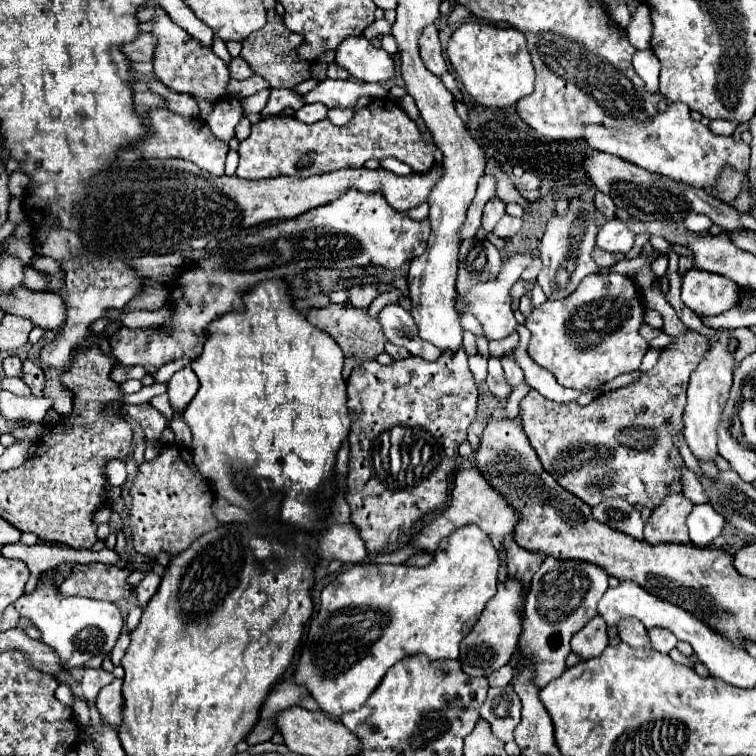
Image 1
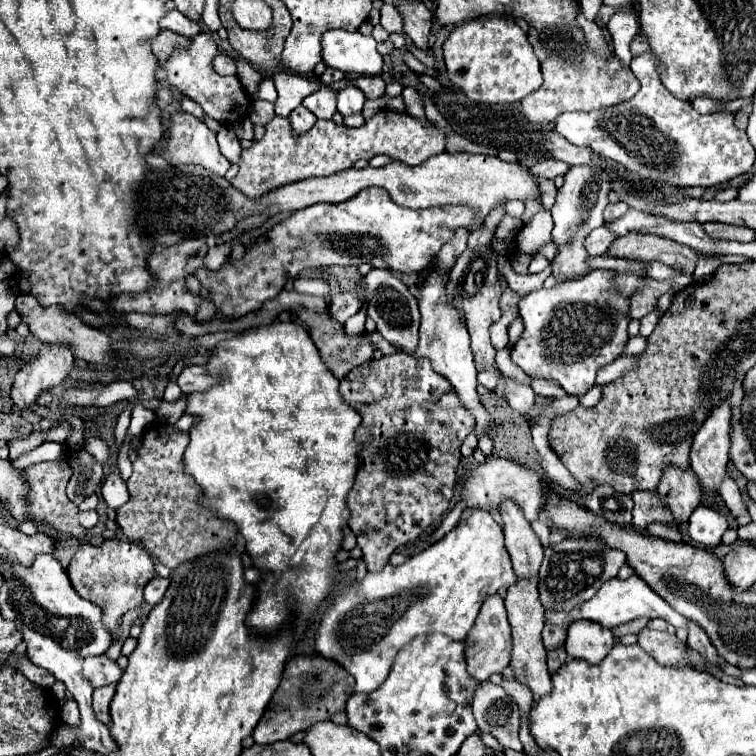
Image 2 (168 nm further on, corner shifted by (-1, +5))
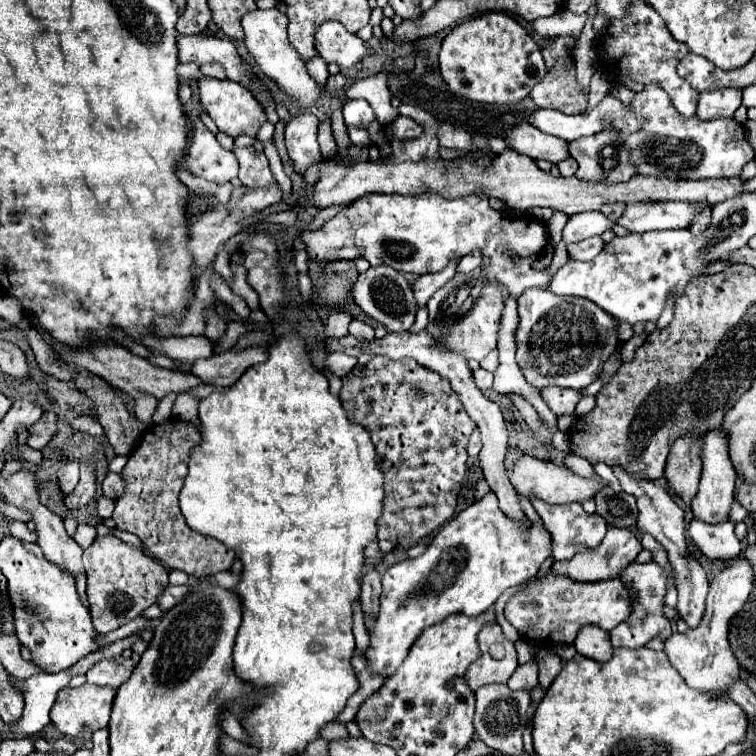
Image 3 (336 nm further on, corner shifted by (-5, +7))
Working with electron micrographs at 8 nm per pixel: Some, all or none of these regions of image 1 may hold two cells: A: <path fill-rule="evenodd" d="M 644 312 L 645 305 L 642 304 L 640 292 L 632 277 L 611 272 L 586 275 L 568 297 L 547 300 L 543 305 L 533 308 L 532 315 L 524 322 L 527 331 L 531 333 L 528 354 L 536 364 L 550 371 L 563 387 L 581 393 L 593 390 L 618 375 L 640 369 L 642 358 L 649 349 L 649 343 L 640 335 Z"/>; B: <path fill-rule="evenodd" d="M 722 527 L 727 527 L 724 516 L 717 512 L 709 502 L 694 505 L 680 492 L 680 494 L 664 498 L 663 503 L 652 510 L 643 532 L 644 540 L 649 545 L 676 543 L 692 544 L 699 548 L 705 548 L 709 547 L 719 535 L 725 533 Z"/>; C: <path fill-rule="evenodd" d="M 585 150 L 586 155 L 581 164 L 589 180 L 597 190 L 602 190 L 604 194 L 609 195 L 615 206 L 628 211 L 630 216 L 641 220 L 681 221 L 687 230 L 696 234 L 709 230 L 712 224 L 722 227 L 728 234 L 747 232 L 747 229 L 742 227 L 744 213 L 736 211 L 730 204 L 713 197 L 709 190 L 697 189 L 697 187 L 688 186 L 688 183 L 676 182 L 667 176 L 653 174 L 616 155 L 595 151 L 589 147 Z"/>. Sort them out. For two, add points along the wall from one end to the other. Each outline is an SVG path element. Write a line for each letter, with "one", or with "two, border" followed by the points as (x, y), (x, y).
A: one
B: two, border (693, 504), (685, 521), (688, 538), (691, 543)
C: two, border (680, 220), (688, 212), (693, 211), (704, 214), (713, 223)

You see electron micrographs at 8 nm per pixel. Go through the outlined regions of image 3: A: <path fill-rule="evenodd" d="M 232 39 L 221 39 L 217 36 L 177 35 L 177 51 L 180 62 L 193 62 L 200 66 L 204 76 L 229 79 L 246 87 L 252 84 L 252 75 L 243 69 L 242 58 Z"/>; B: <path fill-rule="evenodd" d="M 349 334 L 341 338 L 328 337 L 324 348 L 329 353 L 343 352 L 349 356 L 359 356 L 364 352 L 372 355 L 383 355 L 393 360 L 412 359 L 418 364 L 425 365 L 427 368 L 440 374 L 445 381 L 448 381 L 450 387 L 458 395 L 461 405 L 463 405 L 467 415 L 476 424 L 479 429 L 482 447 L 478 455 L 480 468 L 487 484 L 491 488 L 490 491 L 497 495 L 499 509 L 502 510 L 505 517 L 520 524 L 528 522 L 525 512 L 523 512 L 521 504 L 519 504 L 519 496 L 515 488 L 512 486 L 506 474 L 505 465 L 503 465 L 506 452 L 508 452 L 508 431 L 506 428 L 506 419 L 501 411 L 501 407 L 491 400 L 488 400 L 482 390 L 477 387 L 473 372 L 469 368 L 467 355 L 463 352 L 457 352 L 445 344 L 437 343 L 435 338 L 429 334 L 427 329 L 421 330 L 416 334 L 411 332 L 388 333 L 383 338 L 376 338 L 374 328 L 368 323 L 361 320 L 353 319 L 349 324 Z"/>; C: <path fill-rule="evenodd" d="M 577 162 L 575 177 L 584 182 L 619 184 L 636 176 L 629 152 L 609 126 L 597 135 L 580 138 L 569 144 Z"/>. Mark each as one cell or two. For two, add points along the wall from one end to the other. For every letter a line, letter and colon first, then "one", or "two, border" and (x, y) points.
A: two, border (200, 67), (204, 63), (217, 61), (222, 66), (226, 78)
B: two, border (349, 334), (365, 340), (375, 338)
C: one

